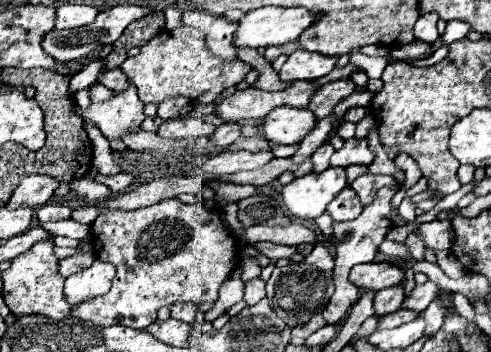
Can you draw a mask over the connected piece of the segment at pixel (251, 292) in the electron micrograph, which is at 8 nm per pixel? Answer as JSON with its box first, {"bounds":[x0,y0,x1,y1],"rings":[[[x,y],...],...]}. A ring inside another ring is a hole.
{"bounds":[245,276,265,304],"rings":[[[257,276],[245,284],[245,302],[247,304],[257,304],[259,300],[265,298],[265,282]]]}

